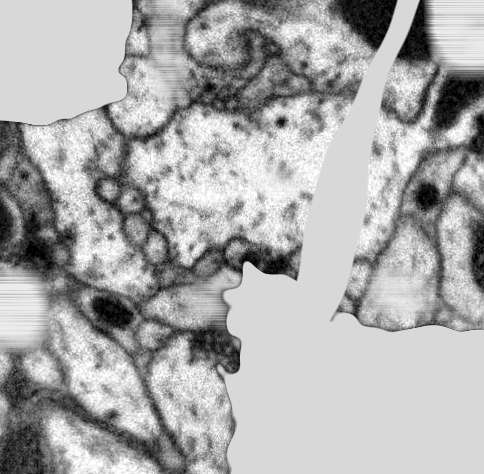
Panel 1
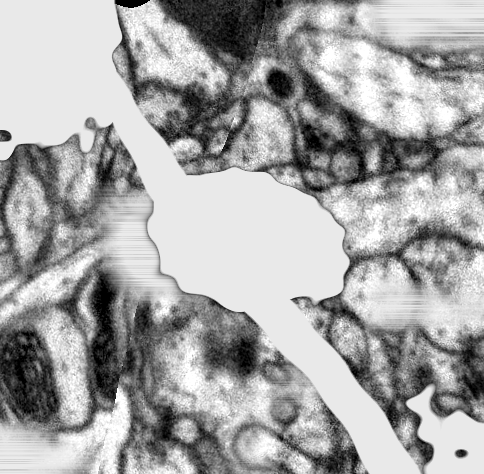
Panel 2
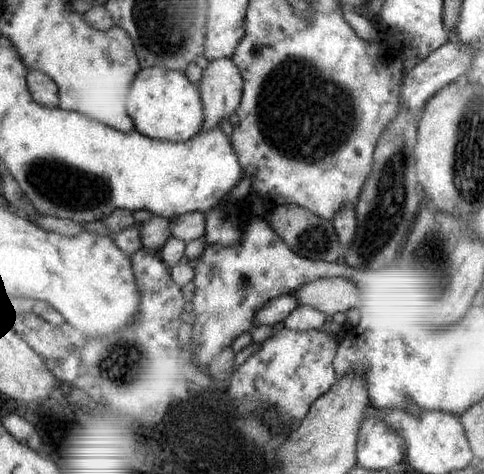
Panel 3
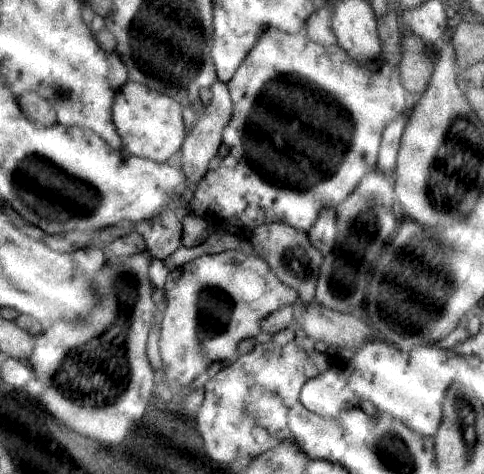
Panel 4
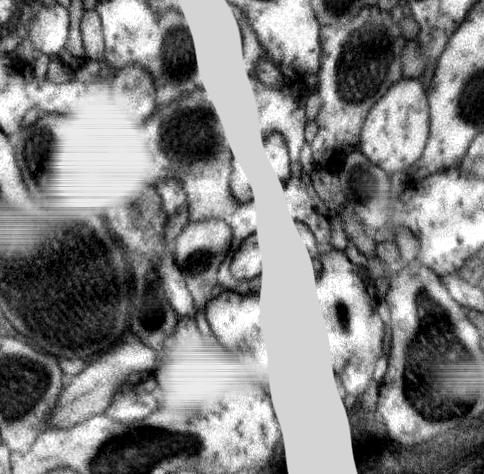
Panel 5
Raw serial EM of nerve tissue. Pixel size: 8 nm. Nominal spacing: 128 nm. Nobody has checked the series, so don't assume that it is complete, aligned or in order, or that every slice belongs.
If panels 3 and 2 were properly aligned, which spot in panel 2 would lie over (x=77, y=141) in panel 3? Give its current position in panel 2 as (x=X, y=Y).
(x=463, y=221)

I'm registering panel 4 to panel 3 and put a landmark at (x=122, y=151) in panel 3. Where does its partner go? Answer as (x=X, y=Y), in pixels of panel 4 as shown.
(x=108, y=165)

